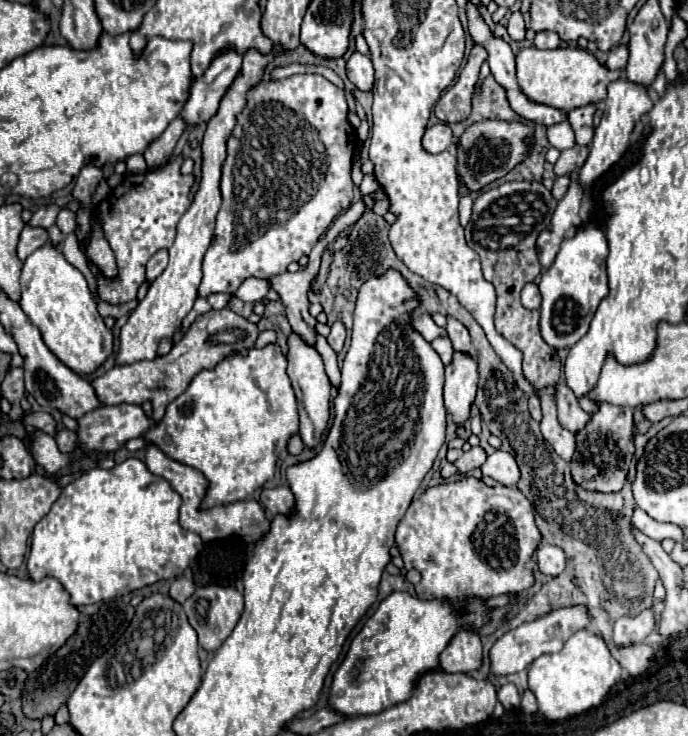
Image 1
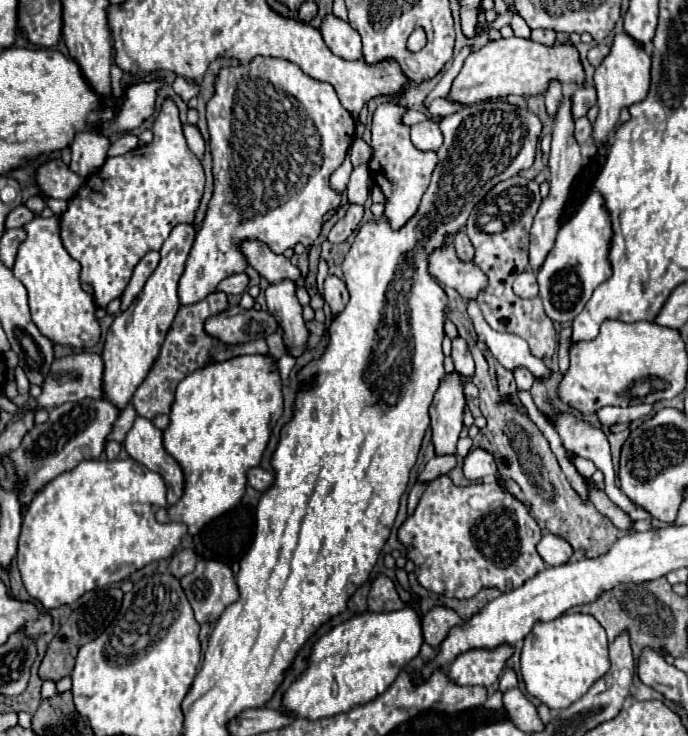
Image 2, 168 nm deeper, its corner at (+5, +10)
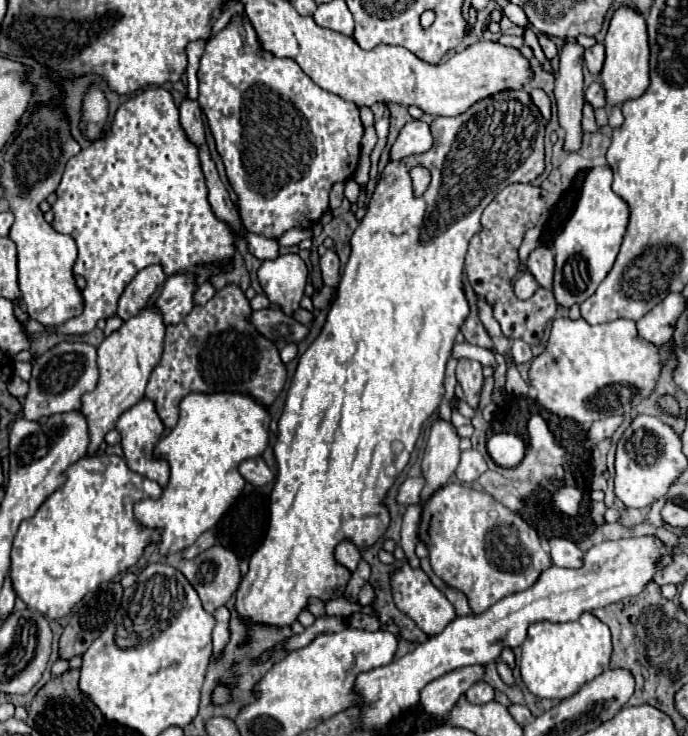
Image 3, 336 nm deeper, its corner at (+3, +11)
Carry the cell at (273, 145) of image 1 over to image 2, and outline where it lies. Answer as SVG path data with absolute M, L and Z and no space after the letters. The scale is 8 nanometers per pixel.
M253 58L247 66L223 68L219 72L219 76L217 76L217 82L215 82L215 96L207 104L207 124L209 124L209 134L211 134L211 142L209 144L211 144L211 154L213 154L213 182L215 182L215 190L213 190L213 198L211 198L209 208L207 208L207 214L205 214L203 226L197 232L195 244L193 244L191 254L187 258L185 274L181 276L181 282L179 282L179 300L181 300L181 304L199 302L207 294L211 294L217 288L217 284L221 280L225 280L227 276L237 274L237 272L245 272L245 268L249 264L247 264L245 254L239 248L241 242L245 242L245 240L259 240L259 242L267 244L269 250L275 252L275 254L283 254L287 248L295 248L299 242L309 248L317 240L317 236L321 232L323 216L327 212L339 208L341 194L331 188L329 178L337 170L337 166L341 166L341 162L345 160L347 148L349 148L349 144L355 138L355 120L341 106L335 88L331 84L327 84L327 82L321 82L321 80L315 80L315 78L307 76L297 64L293 64L289 60L283 60L283 58Z

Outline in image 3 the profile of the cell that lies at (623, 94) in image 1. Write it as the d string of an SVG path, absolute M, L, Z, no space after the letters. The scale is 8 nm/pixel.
M623 5L615 9L609 31L605 35L605 49L607 59L601 71L601 79L607 93L607 103L613 107L617 103L641 97L649 85L649 41L645 17L633 5Z

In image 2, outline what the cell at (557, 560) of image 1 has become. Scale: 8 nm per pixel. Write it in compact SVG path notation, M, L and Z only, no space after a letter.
M545 534L541 538L541 542L537 544L537 552L545 560L545 564L549 564L549 566L561 566L573 554L571 546L563 538L557 538L553 534Z

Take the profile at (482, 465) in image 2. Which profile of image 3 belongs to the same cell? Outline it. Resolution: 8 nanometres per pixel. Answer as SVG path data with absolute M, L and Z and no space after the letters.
M475 449L461 451L461 461L459 461L459 467L455 471L455 477L461 483L475 481L483 471L487 471L487 463L479 451L475 451Z

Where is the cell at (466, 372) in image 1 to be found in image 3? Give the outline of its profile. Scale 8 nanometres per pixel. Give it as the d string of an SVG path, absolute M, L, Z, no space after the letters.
M437 419L431 427L431 435L427 439L425 455L421 461L421 475L425 479L425 487L421 491L419 501L421 507L437 489L447 485L449 477L459 465L459 453L461 449L455 427L443 419Z

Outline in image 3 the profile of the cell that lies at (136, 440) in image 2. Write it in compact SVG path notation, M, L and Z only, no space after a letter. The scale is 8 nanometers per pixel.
M141 399L139 403L135 403L131 409L127 409L119 417L117 431L121 433L121 447L123 447L125 463L129 465L129 469L145 475L151 481L157 481L161 487L167 485L167 479L169 479L167 463L159 461L159 459L153 459L153 449L159 443L159 437L163 433L163 421L159 419L159 415L155 411L155 403L151 399Z

